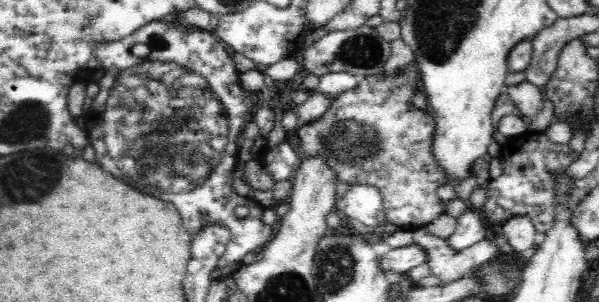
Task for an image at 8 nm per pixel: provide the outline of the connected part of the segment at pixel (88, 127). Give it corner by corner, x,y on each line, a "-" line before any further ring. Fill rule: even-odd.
156,21
139,28
124,39
93,44
93,56
97,58
98,66
104,70
104,75
98,80
99,92
85,113
89,116
91,112
95,114
90,118
79,116
79,128
87,133
90,145
95,148
97,164
103,170
111,172
115,178
123,176
123,182
139,192
151,196
165,194
163,202
171,202
175,206
182,225
191,238
209,224
227,227
231,242
211,273
211,280
227,279
242,267
247,252
261,251
269,244
272,236
271,227
261,222
264,208
254,198
239,195
231,184
231,174
238,163
239,147
235,145
235,140
242,134
245,124
254,120
253,111
245,106
246,97
239,80
241,73
234,65
229,49
217,36
207,31
193,32
187,29
184,24
175,26
-
134,44
147,44
151,48
148,58
135,57
131,53
-
237,206
247,206
248,216
236,217
233,210

